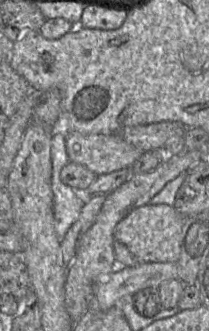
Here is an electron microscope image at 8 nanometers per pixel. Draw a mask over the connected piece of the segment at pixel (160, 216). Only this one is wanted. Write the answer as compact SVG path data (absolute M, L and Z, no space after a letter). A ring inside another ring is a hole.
M146 204L128 213L115 227L114 239L136 257L139 263L176 263L181 253L183 216L167 204Z

